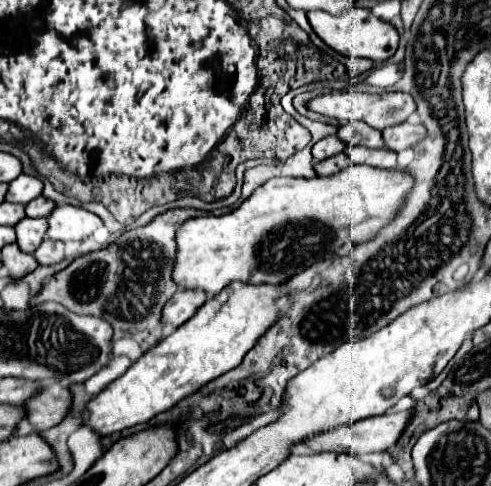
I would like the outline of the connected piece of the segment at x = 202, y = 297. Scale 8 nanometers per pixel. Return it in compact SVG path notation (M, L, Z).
M177 290L173 298L163 308L163 322L181 326L187 322L207 300L205 292L189 292L189 290Z

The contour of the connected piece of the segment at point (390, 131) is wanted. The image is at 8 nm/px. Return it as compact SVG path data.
M403 122L399 126L391 126L383 130L383 142L385 148L393 152L401 152L405 148L411 148L415 142L425 138L425 128L421 124L409 124Z

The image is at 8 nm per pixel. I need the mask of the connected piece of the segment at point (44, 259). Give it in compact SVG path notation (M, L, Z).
M45 238L43 244L33 252L33 256L37 258L37 262L39 262L41 266L57 264L57 262L61 262L61 260L65 258L65 244Z

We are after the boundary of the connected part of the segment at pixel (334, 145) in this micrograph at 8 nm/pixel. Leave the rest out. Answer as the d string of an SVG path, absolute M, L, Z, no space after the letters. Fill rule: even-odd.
M327 136L327 138L321 138L313 146L313 158L319 162L319 160L325 160L329 156L335 156L335 154L343 152L345 148L347 148L347 144L339 136Z

